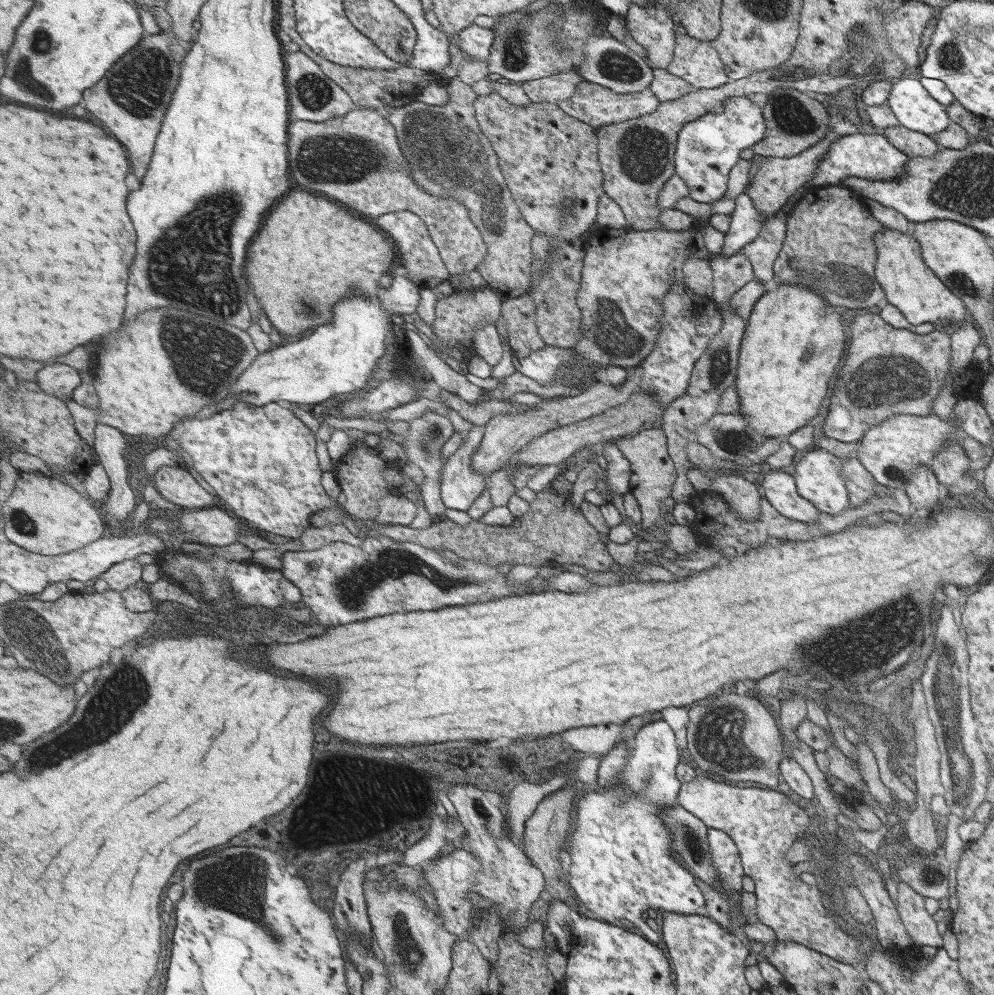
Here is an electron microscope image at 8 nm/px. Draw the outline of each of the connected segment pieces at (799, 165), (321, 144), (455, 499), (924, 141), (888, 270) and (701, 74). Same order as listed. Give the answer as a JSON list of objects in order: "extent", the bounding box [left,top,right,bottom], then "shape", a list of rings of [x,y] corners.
[{"extent":[744,128,840,216],"shape":[[[830,128],[826,135],[813,147],[791,157],[767,157],[760,162],[755,174],[751,176],[751,182],[746,186],[744,193],[751,199],[753,206],[761,216],[773,215],[786,200],[793,194],[799,194],[799,188],[813,178],[814,172],[818,170],[821,160],[830,150],[830,144],[834,143],[840,136]]]},{"extent":[290,106,489,275],"shape":[[[355,106],[354,109],[351,112],[348,112],[345,116],[335,117],[329,121],[292,121],[290,126],[290,145],[291,172],[295,172],[295,180],[297,180],[297,184],[299,184],[299,186],[309,188],[309,190],[315,190],[315,192],[323,192],[323,194],[327,194],[327,196],[331,196],[331,198],[335,198],[335,200],[339,200],[339,202],[345,202],[347,206],[351,206],[351,208],[355,208],[357,212],[365,214],[365,220],[376,220],[381,215],[405,210],[418,214],[427,223],[429,236],[431,236],[433,244],[439,247],[442,259],[445,261],[445,264],[448,266],[448,269],[452,275],[462,275],[463,273],[467,273],[469,271],[475,271],[488,257],[489,244],[485,239],[485,234],[470,217],[470,211],[466,205],[456,198],[443,198],[441,196],[435,196],[434,194],[427,192],[426,189],[424,190],[414,179],[412,168],[410,167],[410,161],[403,152],[395,126],[388,120],[387,111],[377,108],[360,108],[360,106]]]},{"extent":[441,425,488,511],"shape":[[[473,425],[467,433],[465,442],[462,440],[456,450],[445,461],[443,466],[443,477],[441,479],[442,499],[447,508],[466,511],[471,508],[471,504],[481,496],[481,492],[488,488],[488,478],[485,474],[480,474],[479,470],[475,470],[474,456],[475,451],[482,446],[484,439],[483,426]]]},{"extent":[883,125,941,158],"shape":[[[896,125],[883,129],[883,136],[895,148],[902,150],[909,158],[927,157],[931,158],[941,147],[931,138],[921,132]]]},{"extent":[872,227,965,328],"shape":[[[883,227],[872,237],[876,250],[874,275],[882,285],[883,292],[886,292],[886,303],[898,308],[911,325],[929,323],[953,328],[955,322],[963,321],[965,308],[961,304],[962,299],[955,296],[925,263],[922,259],[922,249],[915,237],[887,227]]]},{"extent":[666,34,729,89],"shape":[[[675,34],[672,59],[666,71],[682,78],[694,89],[717,88],[729,82],[717,52],[699,40],[686,34]]]}]

